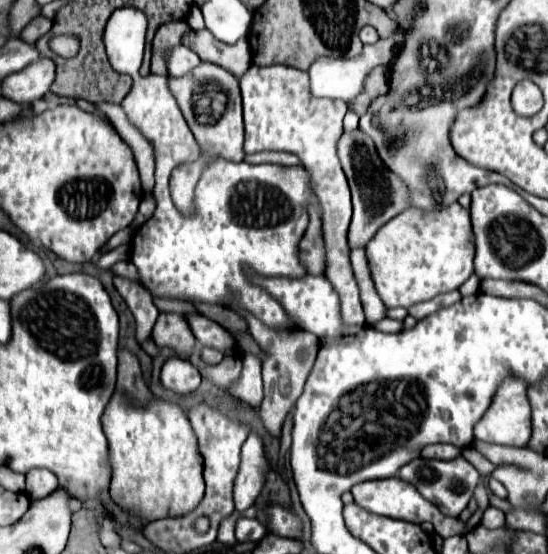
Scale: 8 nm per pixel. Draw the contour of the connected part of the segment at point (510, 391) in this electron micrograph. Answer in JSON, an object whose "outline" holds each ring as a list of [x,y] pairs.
{"outline":[[[510,377],[502,383],[498,389],[490,409],[486,415],[476,423],[474,437],[484,443],[498,443],[498,445],[514,445],[514,447],[526,447],[532,437],[532,421],[530,421],[530,401],[526,397],[526,385],[524,381]]]}

